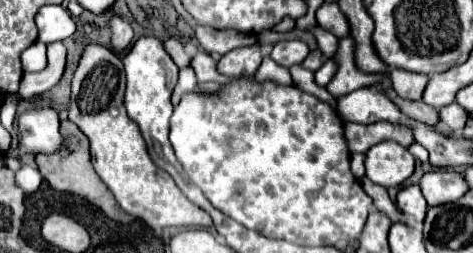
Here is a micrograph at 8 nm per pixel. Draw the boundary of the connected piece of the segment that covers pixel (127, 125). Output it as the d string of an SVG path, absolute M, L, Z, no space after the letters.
M87 45L73 77L69 119L89 137L93 167L117 203L129 215L145 221L149 227L211 227L211 217L191 203L175 185L171 175L159 169L149 153L139 125L125 111L125 69L119 57L109 49L95 53L97 45Z

